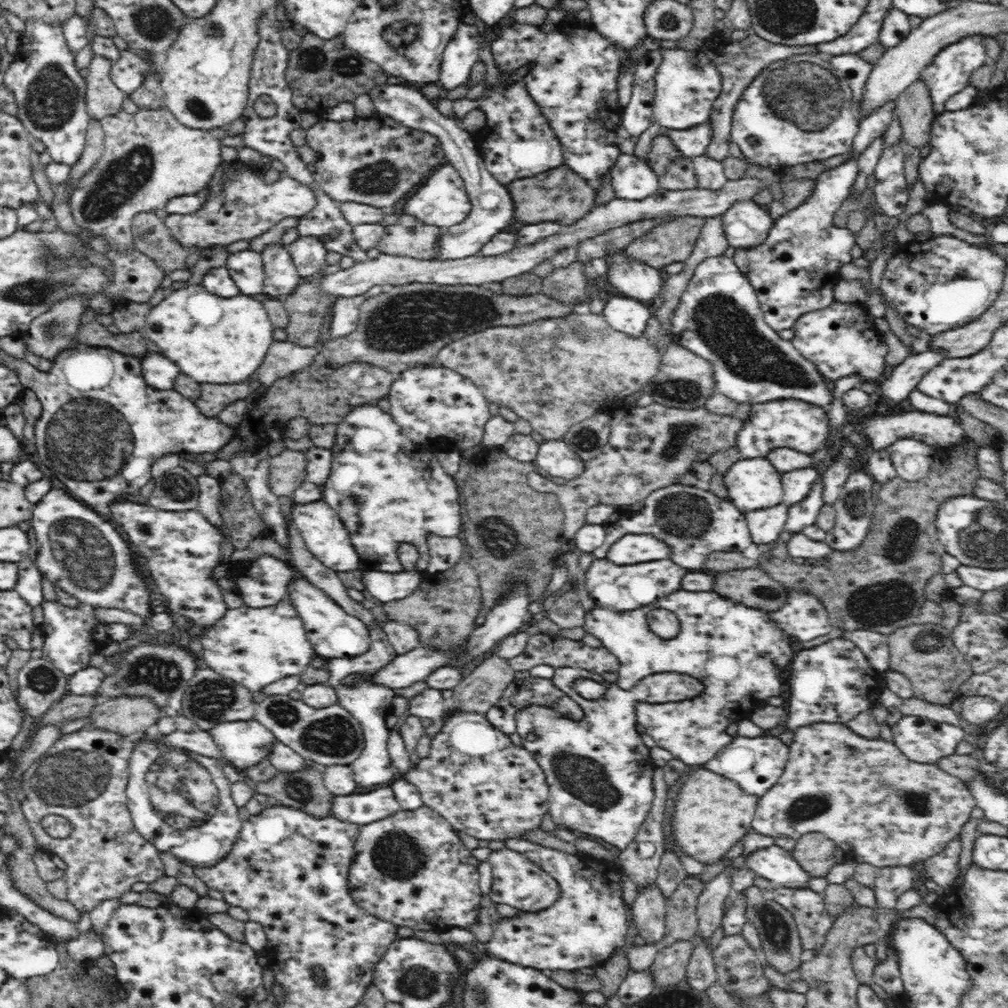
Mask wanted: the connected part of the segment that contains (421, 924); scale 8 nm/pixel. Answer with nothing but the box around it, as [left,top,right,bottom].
[348,805,483,931]

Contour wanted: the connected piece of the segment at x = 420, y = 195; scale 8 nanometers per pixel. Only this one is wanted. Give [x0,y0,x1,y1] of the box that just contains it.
[402,163,471,227]

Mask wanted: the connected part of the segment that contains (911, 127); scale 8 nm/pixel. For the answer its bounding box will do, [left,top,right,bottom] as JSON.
[895,81,936,148]

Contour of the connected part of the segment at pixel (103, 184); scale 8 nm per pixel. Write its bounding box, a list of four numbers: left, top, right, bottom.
[70,107,226,254]

